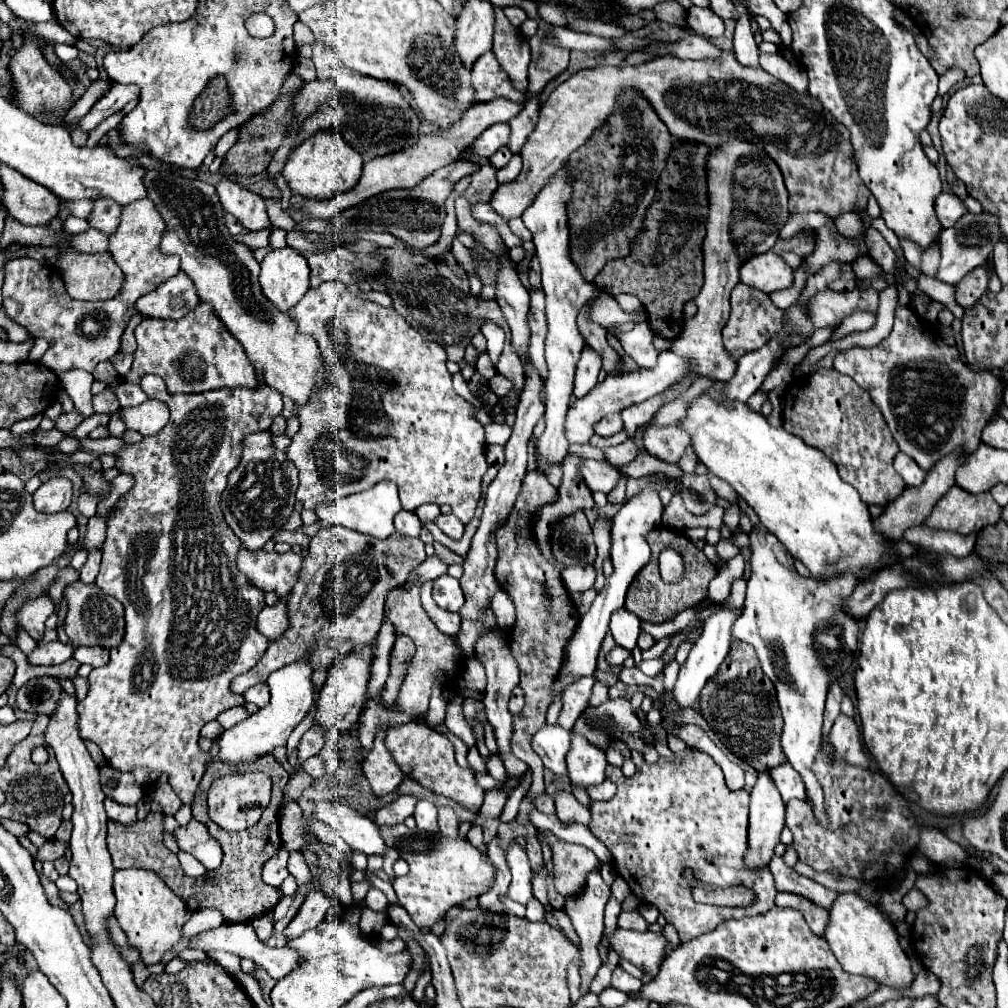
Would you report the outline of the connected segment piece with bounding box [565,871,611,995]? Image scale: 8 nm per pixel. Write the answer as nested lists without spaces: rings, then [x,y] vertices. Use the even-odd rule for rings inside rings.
[[[593,871],[589,877],[587,877],[587,885],[583,889],[583,893],[579,897],[571,897],[565,905],[565,911],[567,915],[571,917],[571,923],[579,935],[579,941],[581,941],[581,959],[583,959],[583,969],[581,969],[581,995],[587,993],[589,989],[589,983],[593,981],[597,969],[601,967],[601,957],[599,957],[599,951],[597,951],[597,945],[601,941],[601,935],[603,935],[603,909],[607,905],[611,897],[611,887],[601,879],[599,871]]]

